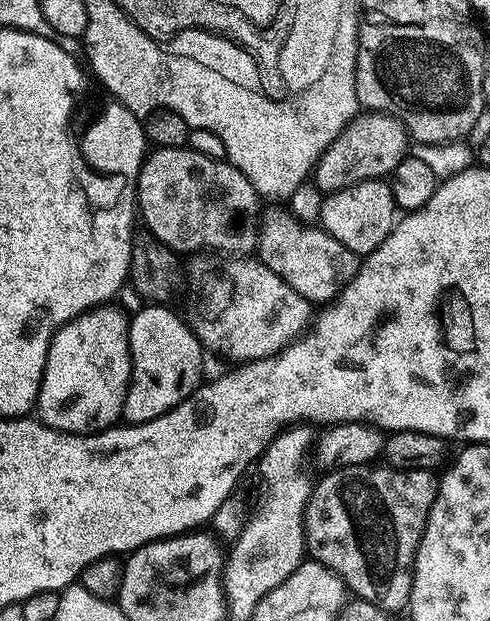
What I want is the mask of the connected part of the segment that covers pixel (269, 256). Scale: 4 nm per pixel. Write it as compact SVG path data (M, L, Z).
M290 214L266 217L259 234L258 259L273 270L301 298L315 306L326 306L339 296L341 290L360 272L361 260L353 250L341 246L337 238L319 226L304 226Z

